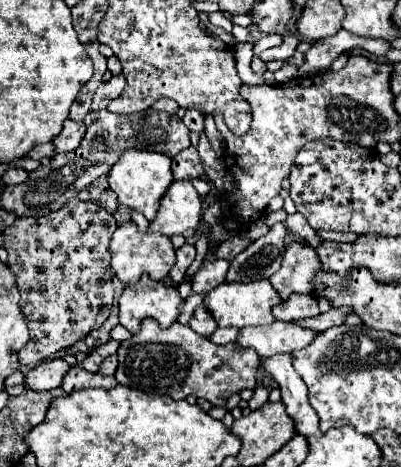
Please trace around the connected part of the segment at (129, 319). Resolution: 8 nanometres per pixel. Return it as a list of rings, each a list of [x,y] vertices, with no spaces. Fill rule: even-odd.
[[[142,275],[138,283],[124,289],[118,303],[120,325],[130,333],[138,333],[140,321],[146,317],[156,319],[160,327],[170,327],[182,309],[184,299],[174,287],[164,287],[160,281],[152,281],[148,275]]]

